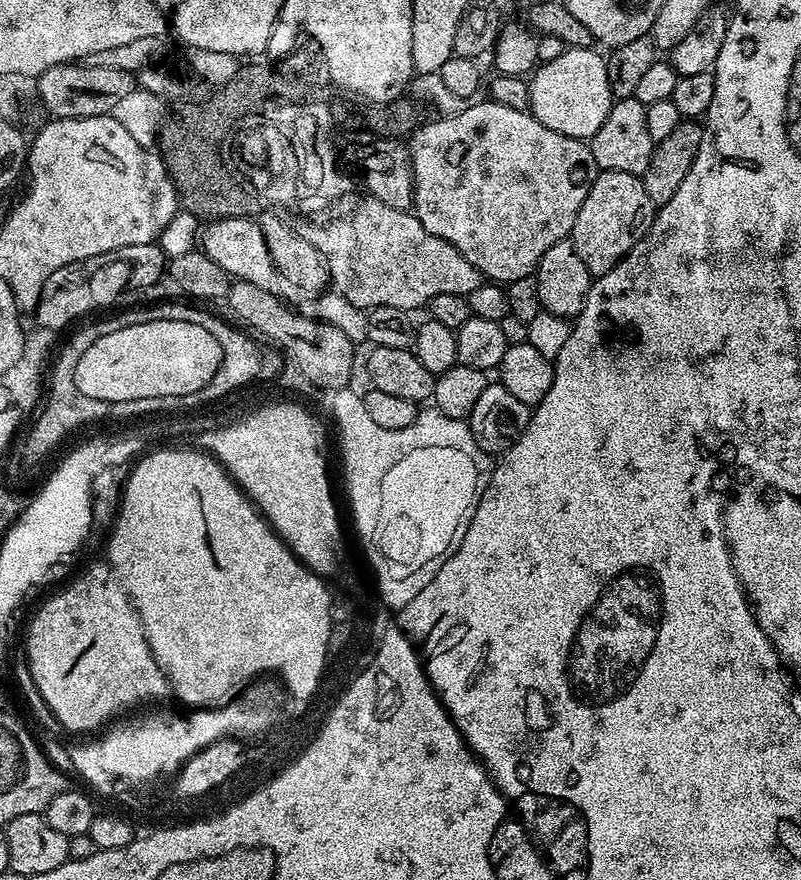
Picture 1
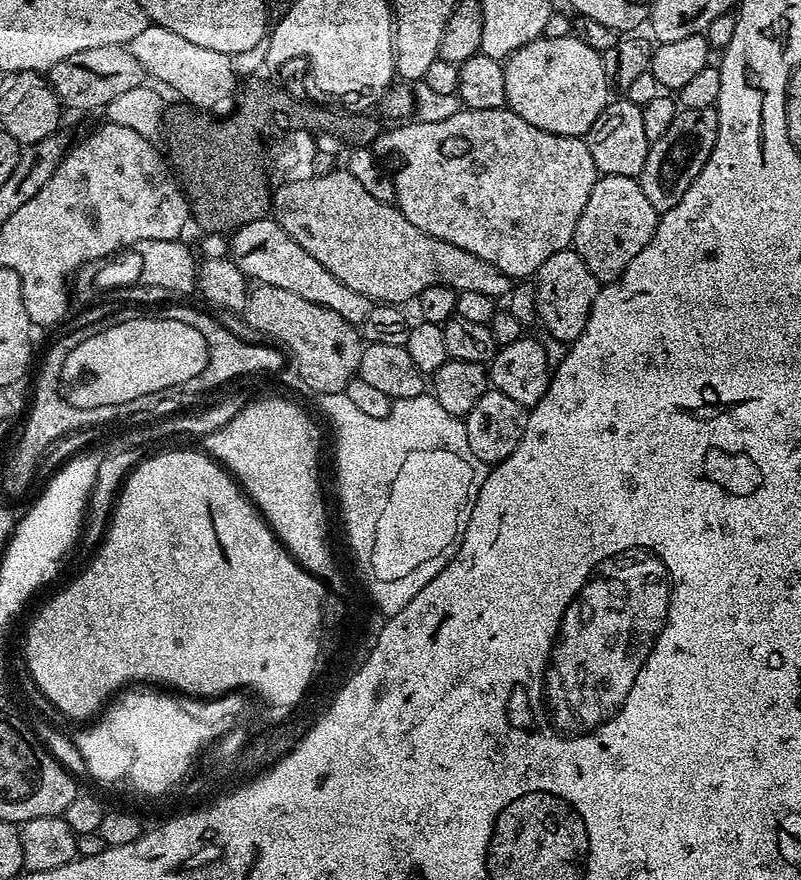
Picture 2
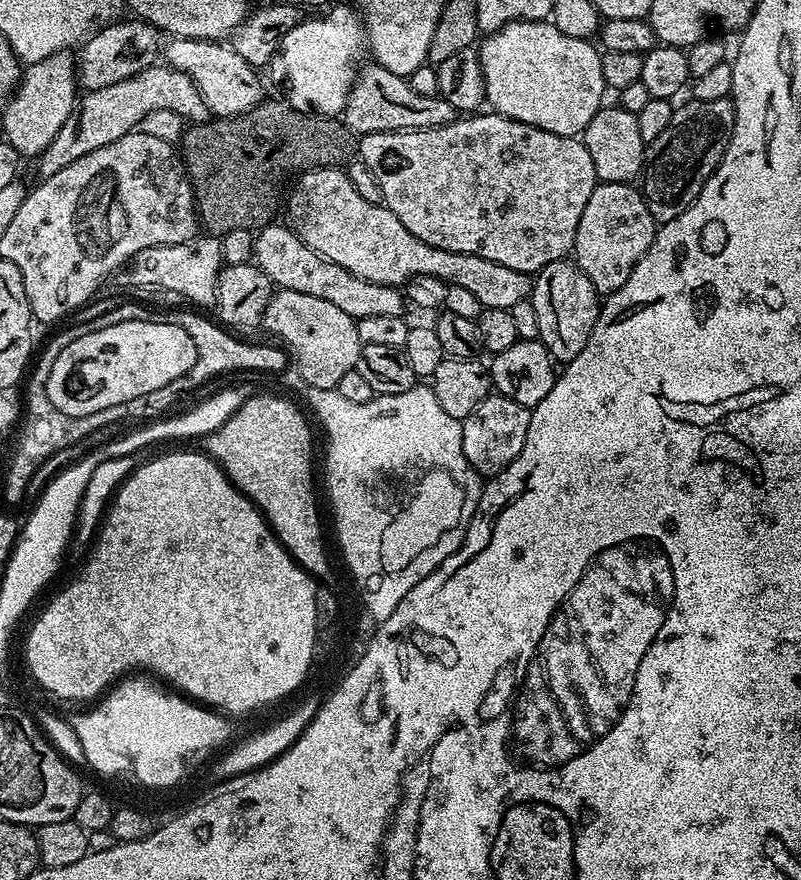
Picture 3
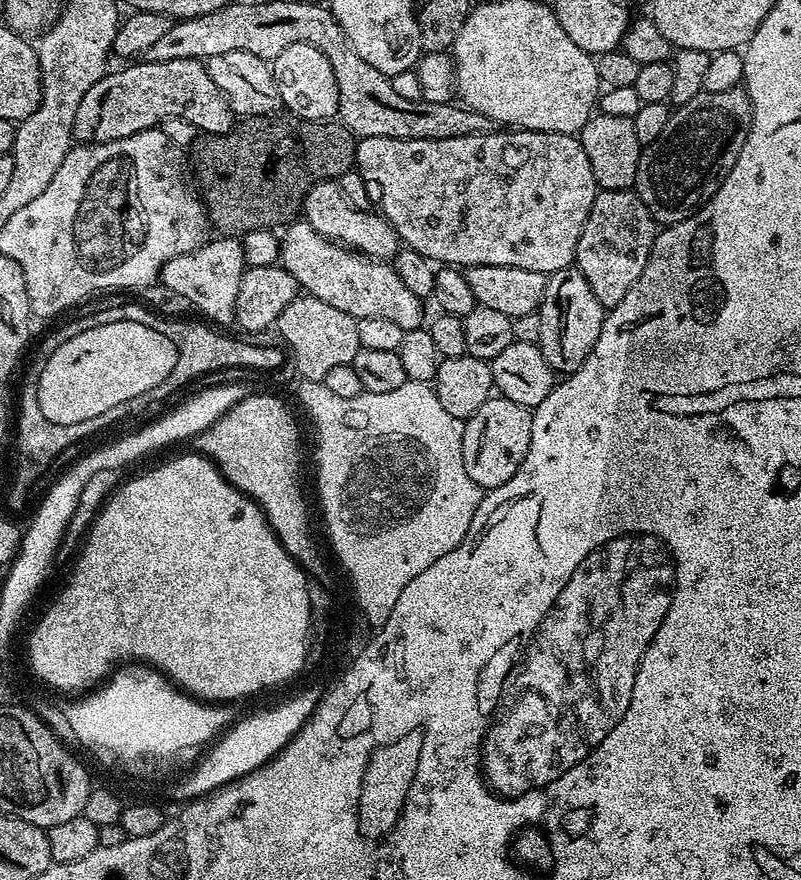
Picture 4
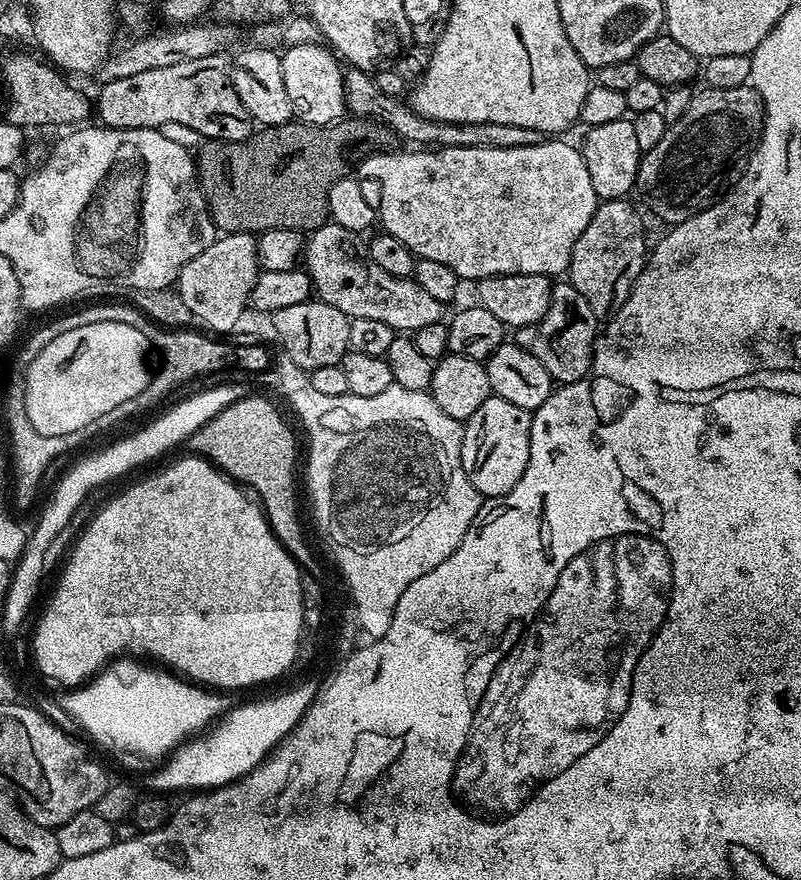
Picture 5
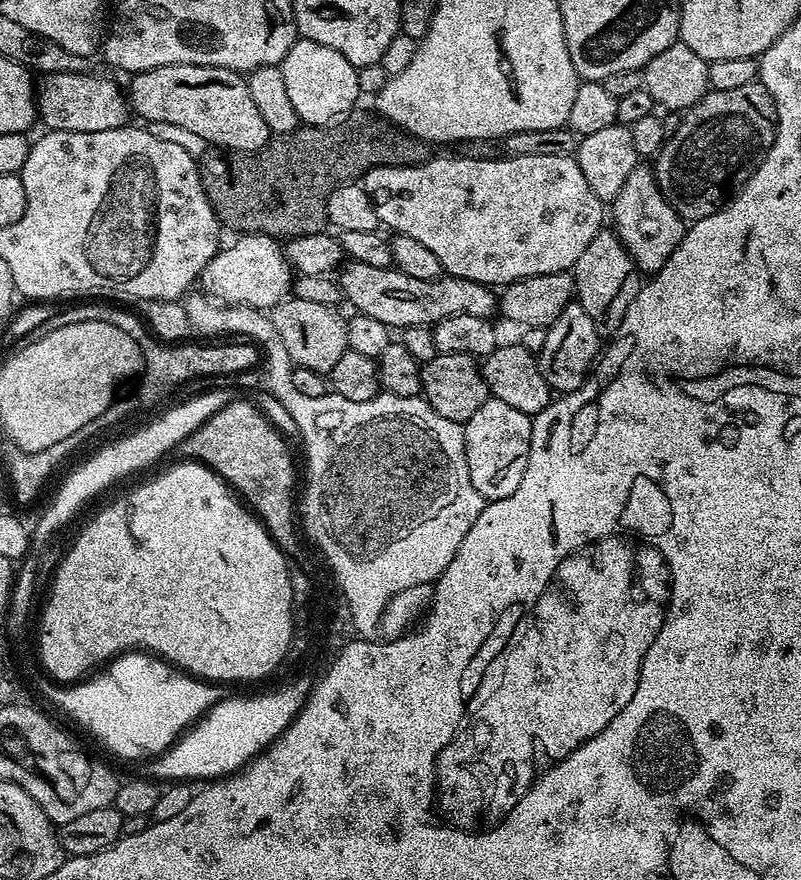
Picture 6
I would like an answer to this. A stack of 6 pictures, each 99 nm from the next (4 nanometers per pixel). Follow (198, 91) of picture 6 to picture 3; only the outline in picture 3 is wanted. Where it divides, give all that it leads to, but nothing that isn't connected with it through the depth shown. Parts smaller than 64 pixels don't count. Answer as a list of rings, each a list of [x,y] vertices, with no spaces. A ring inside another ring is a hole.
[[[153,66],[144,68],[138,74],[114,86],[102,86],[102,90],[85,91],[76,101],[76,108],[62,122],[62,130],[54,134],[54,142],[35,157],[37,177],[53,176],[58,170],[66,170],[70,162],[78,162],[90,150],[102,150],[110,142],[118,142],[126,133],[139,129],[142,118],[150,110],[174,110],[185,122],[203,122],[209,119],[210,113],[198,86],[192,79],[171,66]]]

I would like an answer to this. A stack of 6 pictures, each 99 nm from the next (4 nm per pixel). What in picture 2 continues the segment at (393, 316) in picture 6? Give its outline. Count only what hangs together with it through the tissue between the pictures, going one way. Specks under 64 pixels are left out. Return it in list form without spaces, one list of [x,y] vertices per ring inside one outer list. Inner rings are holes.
[[[265,218],[258,222],[250,222],[246,226],[237,228],[230,236],[230,258],[238,266],[238,270],[249,281],[256,284],[282,286],[282,290],[290,290],[318,306],[326,306],[334,310],[334,314],[342,314],[346,322],[359,326],[366,318],[366,314],[374,306],[373,301],[367,300],[362,294],[350,290],[318,258],[314,258],[286,230],[275,218]]]

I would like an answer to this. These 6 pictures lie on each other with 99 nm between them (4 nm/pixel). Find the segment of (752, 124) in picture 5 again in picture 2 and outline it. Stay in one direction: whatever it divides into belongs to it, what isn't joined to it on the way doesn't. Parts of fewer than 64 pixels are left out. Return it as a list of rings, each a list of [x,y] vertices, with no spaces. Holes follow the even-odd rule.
[[[680,108],[674,122],[670,122],[666,134],[649,143],[646,166],[642,166],[638,179],[642,186],[642,194],[646,194],[646,199],[649,200],[650,206],[654,206],[656,213],[663,214],[666,210],[678,206],[682,194],[690,190],[702,166],[706,166],[717,138],[718,114],[715,108],[706,110]]]

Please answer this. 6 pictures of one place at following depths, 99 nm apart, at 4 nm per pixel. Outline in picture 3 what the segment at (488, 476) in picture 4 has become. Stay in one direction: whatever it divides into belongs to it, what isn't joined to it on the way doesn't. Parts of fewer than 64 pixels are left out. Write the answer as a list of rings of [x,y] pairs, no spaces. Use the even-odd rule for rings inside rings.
[[[490,394],[462,421],[462,450],[466,454],[466,462],[474,466],[481,477],[497,476],[518,454],[522,454],[522,442],[526,442],[526,430],[532,417],[529,409],[518,402],[499,394]]]

